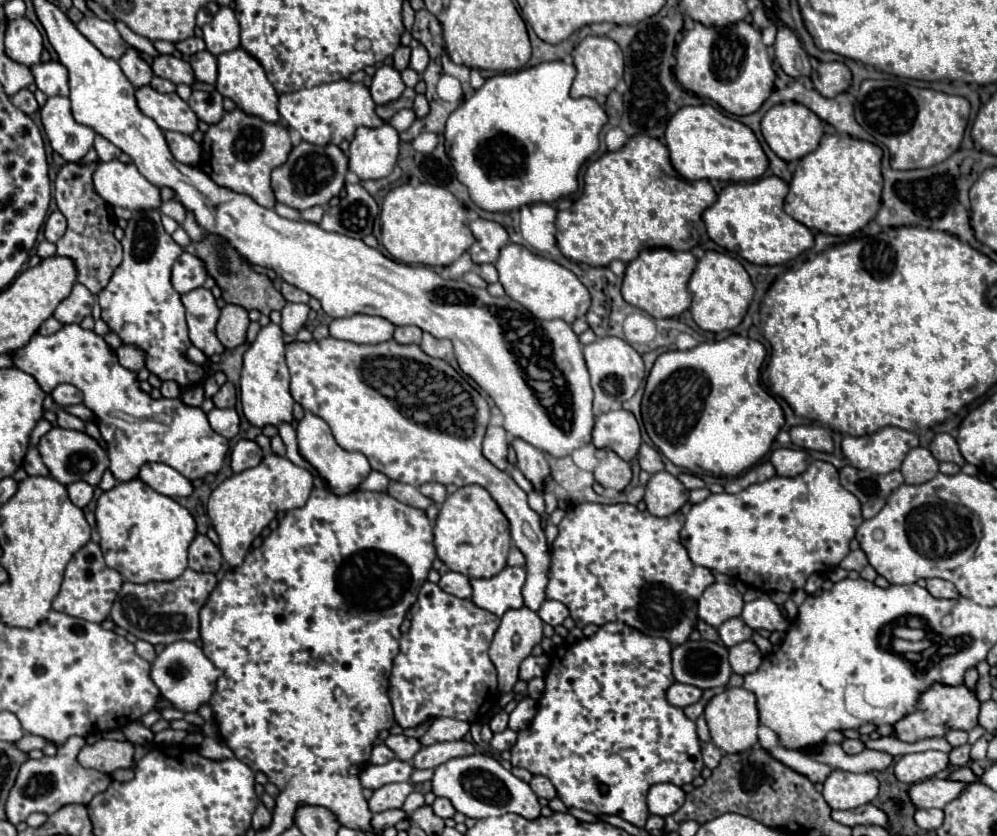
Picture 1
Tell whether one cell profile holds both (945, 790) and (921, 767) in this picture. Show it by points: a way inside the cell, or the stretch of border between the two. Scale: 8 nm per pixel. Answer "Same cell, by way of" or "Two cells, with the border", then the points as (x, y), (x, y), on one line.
Two cells, with the border (910, 786), (915, 783), (920, 783), (921, 781), (925, 781), (925, 779), (931, 779), (931, 777), (941, 775)

